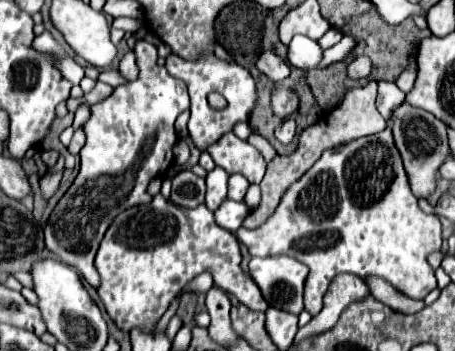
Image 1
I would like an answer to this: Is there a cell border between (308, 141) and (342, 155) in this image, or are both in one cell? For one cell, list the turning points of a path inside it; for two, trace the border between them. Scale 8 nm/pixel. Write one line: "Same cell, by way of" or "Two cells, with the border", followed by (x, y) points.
Two cells, with the border (299, 180), (321, 158), (325, 150), (349, 144), (349, 142), (363, 136), (376, 134)

